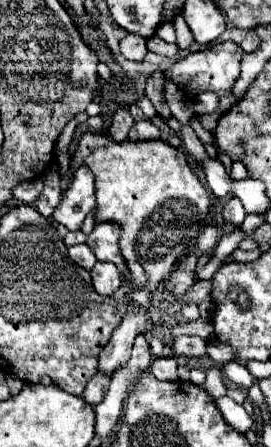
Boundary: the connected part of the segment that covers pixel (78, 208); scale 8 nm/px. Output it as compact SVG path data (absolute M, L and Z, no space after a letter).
M80 167L74 175L74 181L68 189L64 189L64 197L54 211L54 219L68 227L68 231L80 231L88 213L96 207L94 197L94 175L88 167Z

